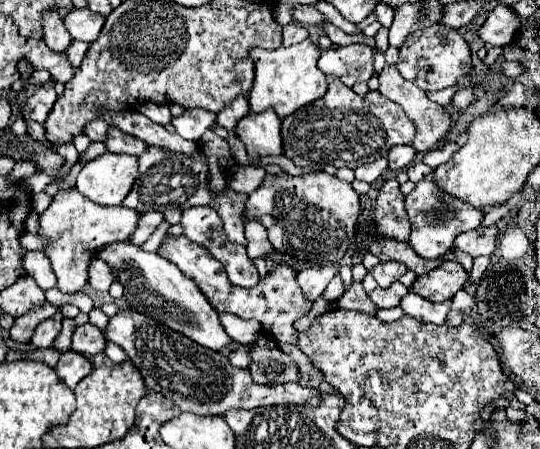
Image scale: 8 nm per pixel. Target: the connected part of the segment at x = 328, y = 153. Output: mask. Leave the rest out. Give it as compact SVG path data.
M328 77L328 91L322 99L304 105L296 113L282 119L284 157L288 157L296 167L304 167L310 171L318 171L324 165L356 169L358 165L366 165L370 161L388 155L392 145L412 143L412 139L414 139L414 125L406 121L406 115L402 113L402 109L398 109L398 105L394 105L394 101L386 101L386 97L382 97L380 91L370 91L366 97L360 97L350 87L342 85L342 81L338 81L336 77Z

